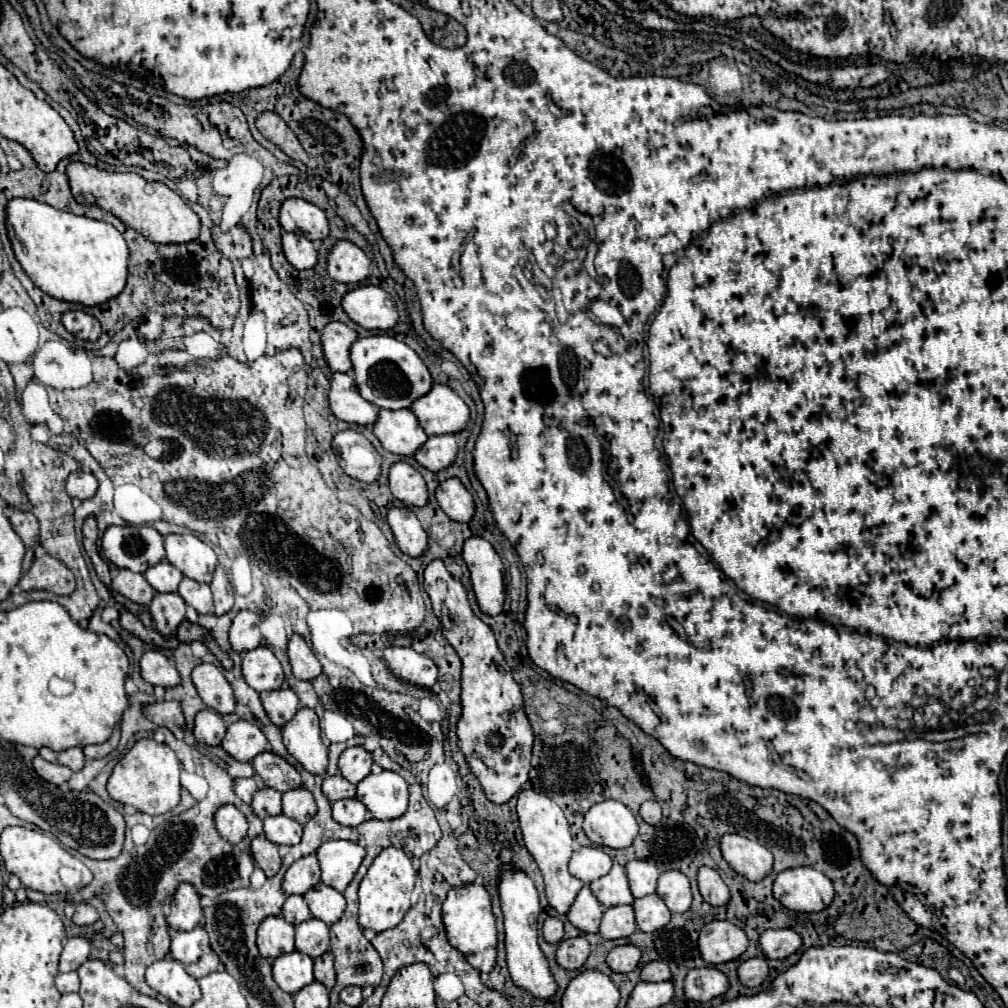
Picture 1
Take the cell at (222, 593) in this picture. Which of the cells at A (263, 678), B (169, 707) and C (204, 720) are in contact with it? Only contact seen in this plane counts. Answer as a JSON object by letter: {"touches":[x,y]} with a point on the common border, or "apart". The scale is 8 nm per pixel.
{"A":"apart","B":"apart","C":"apart"}

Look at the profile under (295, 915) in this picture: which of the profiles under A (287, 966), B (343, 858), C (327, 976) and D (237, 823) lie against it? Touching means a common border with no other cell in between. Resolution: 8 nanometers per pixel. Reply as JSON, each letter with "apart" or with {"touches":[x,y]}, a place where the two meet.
{"A":"apart","B":"apart","C":"apart","D":"apart"}

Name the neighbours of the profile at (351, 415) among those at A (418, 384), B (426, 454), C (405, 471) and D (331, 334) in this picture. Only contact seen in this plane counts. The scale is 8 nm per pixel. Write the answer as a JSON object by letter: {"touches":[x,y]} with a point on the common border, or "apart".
{"A":{"touches":[360,392]},"B":"apart","C":"apart","D":{"touches":[341,372]}}

